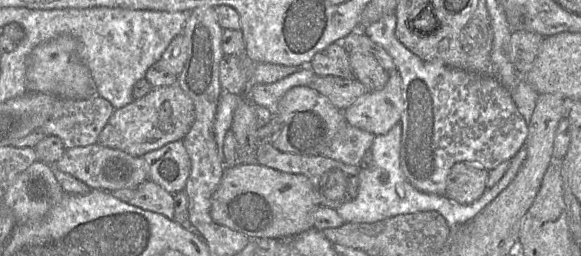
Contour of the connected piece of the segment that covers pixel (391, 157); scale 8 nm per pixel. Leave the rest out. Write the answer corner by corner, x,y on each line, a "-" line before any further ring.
399,121
386,134
375,135
371,151
373,167
359,170
359,190
357,196
337,208
337,213
345,222
376,222
400,214
419,211
436,211
444,217
449,226
458,227
478,214
493,201
514,179
525,158
525,145
510,160
510,166
503,177
491,188
487,188
480,198
470,204
460,204
446,195
426,193
416,189
405,177
400,165
400,145
402,125

